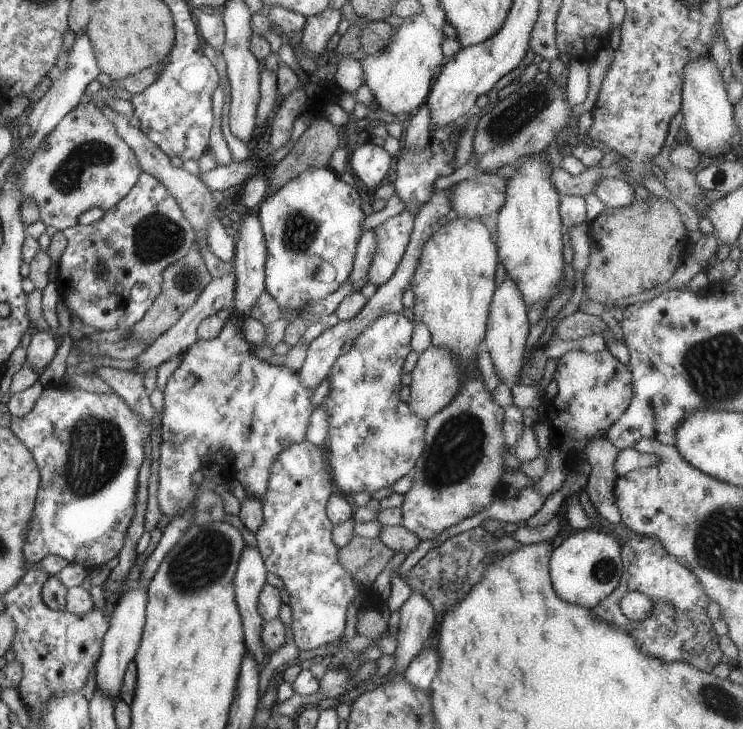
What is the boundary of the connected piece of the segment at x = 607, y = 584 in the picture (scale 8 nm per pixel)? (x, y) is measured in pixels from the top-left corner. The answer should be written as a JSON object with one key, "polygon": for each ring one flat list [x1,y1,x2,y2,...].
{"polygon":[[583,529,569,534,561,544,550,552,548,573,555,594,569,604,592,609,605,600,619,582,623,572,620,545,599,530]]}

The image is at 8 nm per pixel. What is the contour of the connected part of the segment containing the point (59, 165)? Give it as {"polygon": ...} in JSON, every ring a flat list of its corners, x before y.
{"polygon":[[92,102,77,103,21,166,15,186,37,206,39,221,62,231,75,226,79,216,94,206,109,210,131,190,141,172,137,157,117,134,108,113]]}

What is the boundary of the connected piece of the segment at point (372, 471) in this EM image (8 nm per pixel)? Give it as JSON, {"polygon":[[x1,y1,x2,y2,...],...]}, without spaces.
{"polygon":[[385,312,375,318,367,328,359,332,359,336,351,343,351,348,340,354,329,368,326,377,329,380,329,391,322,404,327,410,327,434,323,448,326,454,327,466,330,470,332,484,335,490,348,499,359,492,372,493,384,486,391,486,395,480,410,472,424,449,424,428,426,420,421,420,417,414,409,410,407,403,399,400,401,374,404,372,405,357,410,353,410,338,413,332,413,321,402,313]]}

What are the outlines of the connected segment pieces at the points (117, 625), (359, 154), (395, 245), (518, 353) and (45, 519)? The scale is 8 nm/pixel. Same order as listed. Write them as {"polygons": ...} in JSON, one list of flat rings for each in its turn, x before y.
{"polygons":[[[136,582,130,584,128,591,117,600,109,617,109,628,105,631,102,638,100,655,94,664,95,686,111,696,115,702,119,698,119,688,127,664,134,660,134,656,139,646,140,636,144,625,145,606,147,604,147,593,143,586]],[[368,142,352,152,349,164,356,179,361,180,367,188,373,188,390,170,391,157,383,148]],[[403,210,374,227,375,254,371,256,367,280,381,286,395,272,411,234,414,216]],[[507,276,501,280,499,286,496,286,491,297,485,328,484,340,497,380,505,384,509,382,512,387,520,382,519,373,523,368,524,348,530,326,527,320,527,308,521,300,521,293,517,290,515,282]],[[53,386,48,389,42,389,39,397,36,399,33,407,27,414,21,417,10,417,9,430,15,434,15,438,19,439,25,445,25,448,29,450,35,464,39,471,39,488,37,488,35,496,35,506,31,510,30,522,27,524,27,536,23,540,23,560,27,563,38,563,42,558,45,558,48,554,55,554,61,556,63,560,67,560,68,563,77,563,91,570,93,567,99,564,105,564,108,560,111,560,114,556,119,554,119,550,123,548,123,539,127,532,127,526,133,518,135,512,135,490,137,490,137,471,141,462,145,458,145,452,143,451,143,444,149,437,151,432,151,424,145,422,141,416,137,416,135,412,131,412,131,409,119,396,111,393,106,394,103,390,100,393,87,392,83,389,76,388,64,388]]]}

